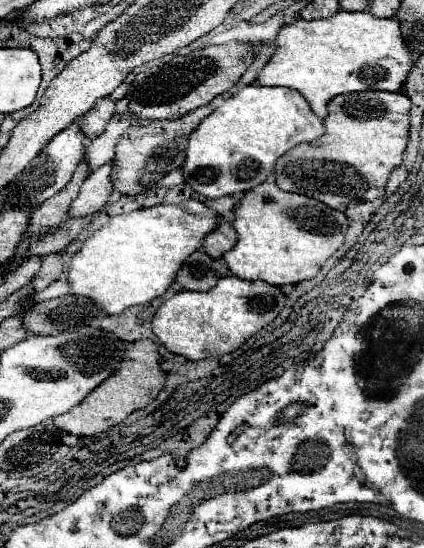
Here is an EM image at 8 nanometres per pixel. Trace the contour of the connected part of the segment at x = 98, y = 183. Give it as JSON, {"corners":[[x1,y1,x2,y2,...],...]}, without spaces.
{"corners":[[107,162,89,174,89,178,81,186,79,196,71,202,71,208,69,208,71,218,93,216,95,212,99,212,105,206,105,202,111,196,111,182,109,182,111,166,113,164]]}

